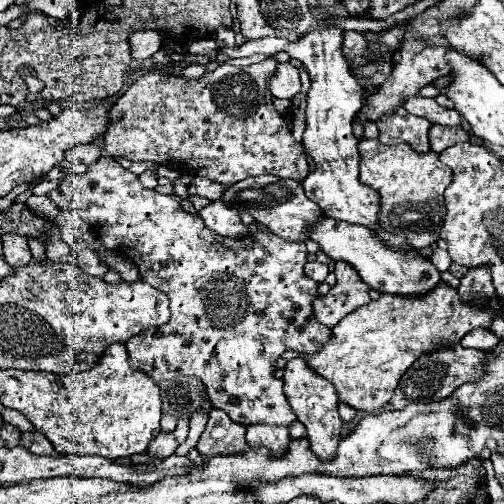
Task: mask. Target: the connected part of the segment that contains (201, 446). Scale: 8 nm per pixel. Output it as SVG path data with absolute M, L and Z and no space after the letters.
M212 409L196 449L202 457L238 455L248 449L244 433L244 425L236 425L236 421L232 421L224 411Z

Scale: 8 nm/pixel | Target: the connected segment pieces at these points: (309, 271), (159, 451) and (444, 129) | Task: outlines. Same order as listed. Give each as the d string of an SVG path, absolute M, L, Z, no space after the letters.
M312 261L312 263L306 263L304 273L306 273L308 277L312 277L312 281L322 283L322 281L326 279L326 275L328 275L328 265L322 265L322 263L318 263L318 261Z
M160 431L158 437L150 443L148 453L150 453L150 457L166 459L166 457L170 457L170 455L176 451L176 447L178 447L178 441L176 441L174 433L164 433L164 431Z
M434 125L430 129L430 145L432 145L434 153L442 153L444 149L448 149L448 147L452 147L456 143L468 141L468 139L470 139L470 133L464 131L460 125L456 125L456 127Z

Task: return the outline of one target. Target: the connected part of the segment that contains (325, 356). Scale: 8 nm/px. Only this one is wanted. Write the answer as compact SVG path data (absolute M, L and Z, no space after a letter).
M440 283L434 293L428 293L428 297L380 295L380 299L370 301L368 305L348 313L348 317L344 317L340 325L332 329L332 337L328 339L328 343L318 353L304 355L304 359L310 369L314 369L336 387L340 403L370 413L390 403L400 377L420 355L430 353L432 349L440 349L444 345L456 345L468 331L476 327L490 327L490 321L496 315L500 313L496 313L490 305L486 305L484 309L480 309L480 305L466 305L464 301L460 301L458 291L450 289L444 283Z

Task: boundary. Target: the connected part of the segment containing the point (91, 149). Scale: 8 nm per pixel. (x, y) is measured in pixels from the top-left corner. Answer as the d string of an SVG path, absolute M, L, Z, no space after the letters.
M90 143L90 145L80 145L80 147L76 147L76 149L72 149L70 153L68 153L68 161L72 161L72 163L84 163L84 165L92 165L94 161L98 161L102 157L102 149L98 147L98 145L94 145L94 143Z

